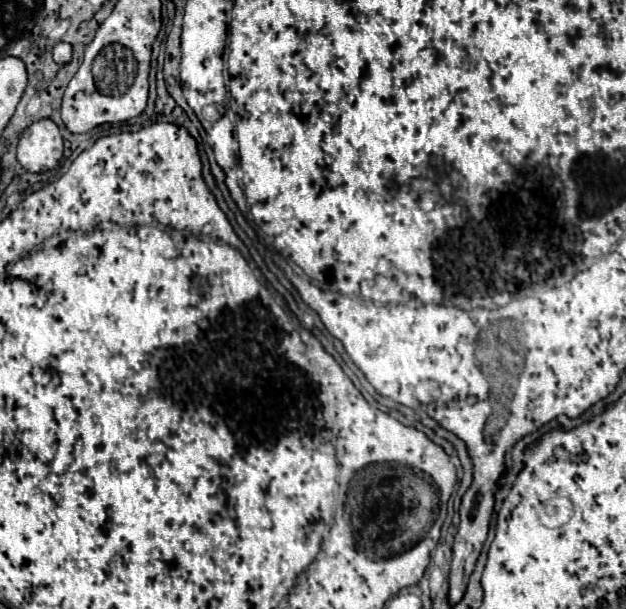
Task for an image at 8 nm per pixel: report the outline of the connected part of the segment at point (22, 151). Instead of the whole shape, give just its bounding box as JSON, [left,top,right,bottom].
[17,119,63,173]

